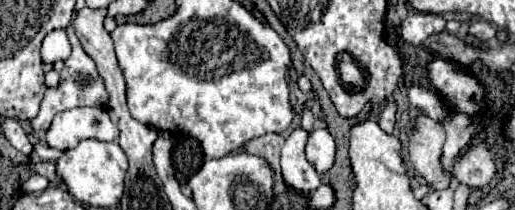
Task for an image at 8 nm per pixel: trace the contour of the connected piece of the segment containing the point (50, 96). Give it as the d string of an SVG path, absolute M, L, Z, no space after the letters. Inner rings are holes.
M71 26L67 28L67 34L69 34L69 40L71 40L71 46L73 46L73 52L71 56L65 60L65 66L61 70L61 80L55 88L47 88L45 90L45 96L41 100L41 110L39 114L31 120L31 128L33 130L47 130L53 116L57 112L63 112L63 110L69 110L69 108L77 108L77 106L99 106L99 108L105 108L107 102L109 102L109 96L107 96L107 90L105 90L105 84L101 80L101 76L97 74L97 68L95 68L95 62L81 50L81 44L79 44L79 38L75 36L75 30L71 30Z

